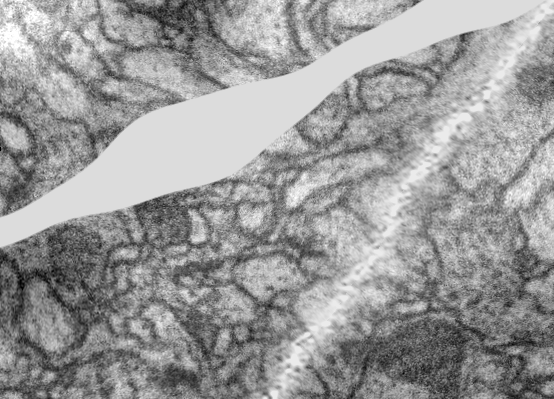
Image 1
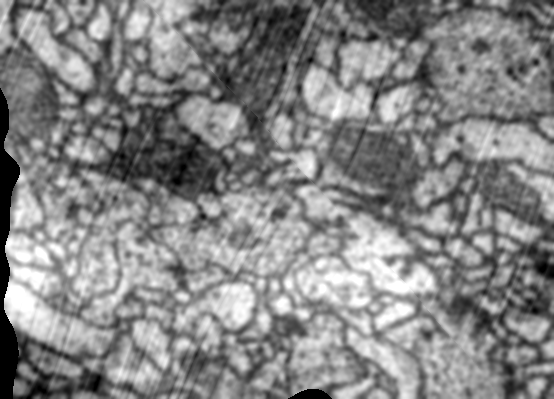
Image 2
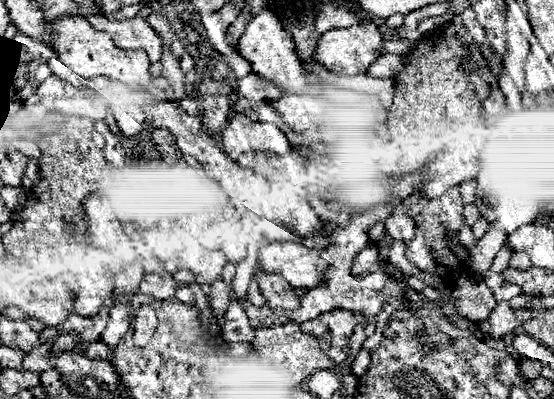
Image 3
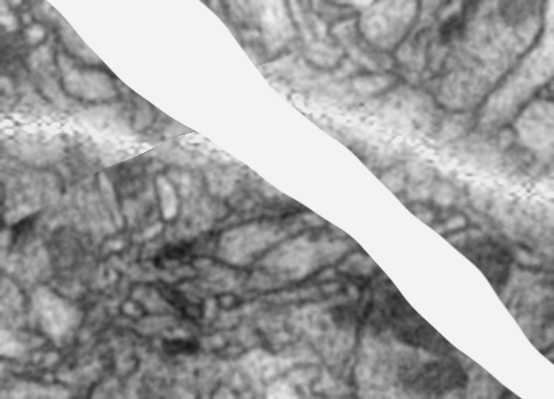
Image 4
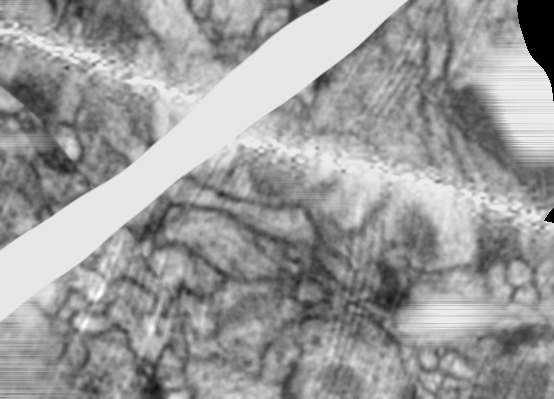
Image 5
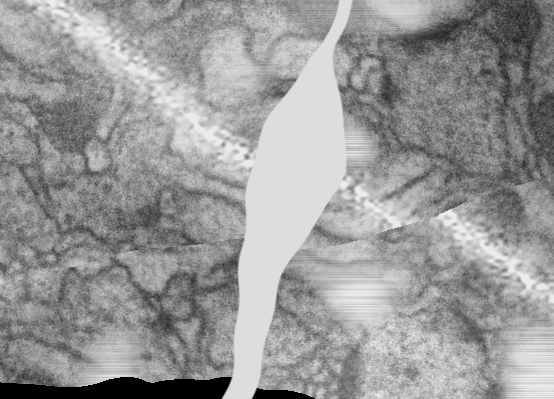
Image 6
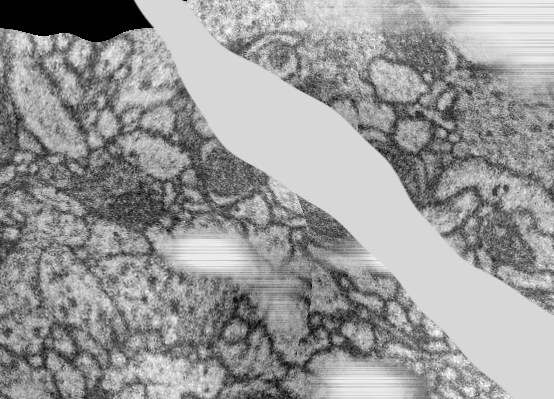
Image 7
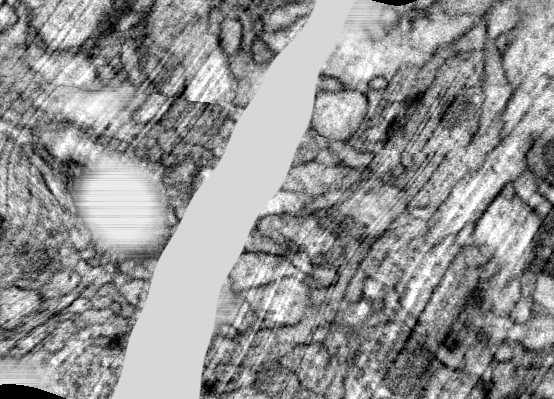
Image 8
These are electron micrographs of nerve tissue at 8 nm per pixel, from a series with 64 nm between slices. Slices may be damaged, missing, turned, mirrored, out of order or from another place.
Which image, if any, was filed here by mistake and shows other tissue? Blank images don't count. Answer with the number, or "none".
none

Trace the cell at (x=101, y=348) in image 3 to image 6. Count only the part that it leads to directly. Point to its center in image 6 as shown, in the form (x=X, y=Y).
(x=54, y=335)

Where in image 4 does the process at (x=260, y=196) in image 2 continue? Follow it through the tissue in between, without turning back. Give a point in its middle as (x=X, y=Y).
(x=197, y=216)

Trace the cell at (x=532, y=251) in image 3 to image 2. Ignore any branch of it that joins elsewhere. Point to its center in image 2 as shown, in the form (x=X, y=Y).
(x=519, y=229)

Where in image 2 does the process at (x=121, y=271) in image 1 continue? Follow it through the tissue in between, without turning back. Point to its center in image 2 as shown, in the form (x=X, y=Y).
(x=131, y=310)

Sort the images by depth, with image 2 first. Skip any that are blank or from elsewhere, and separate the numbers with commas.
2, 7, 6, 5, 3, 8, 4, 1

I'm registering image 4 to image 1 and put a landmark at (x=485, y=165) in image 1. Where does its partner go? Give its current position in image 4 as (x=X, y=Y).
(x=465, y=85)

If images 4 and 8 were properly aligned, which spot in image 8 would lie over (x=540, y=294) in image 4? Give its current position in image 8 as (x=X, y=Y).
(x=468, y=395)

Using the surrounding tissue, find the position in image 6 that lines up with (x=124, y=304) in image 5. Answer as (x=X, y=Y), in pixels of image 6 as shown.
(x=80, y=254)

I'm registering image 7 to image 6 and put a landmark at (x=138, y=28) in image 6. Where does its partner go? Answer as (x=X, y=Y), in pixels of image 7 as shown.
(x=199, y=134)

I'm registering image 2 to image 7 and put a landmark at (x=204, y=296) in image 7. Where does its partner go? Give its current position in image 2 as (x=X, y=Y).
(x=257, y=241)

